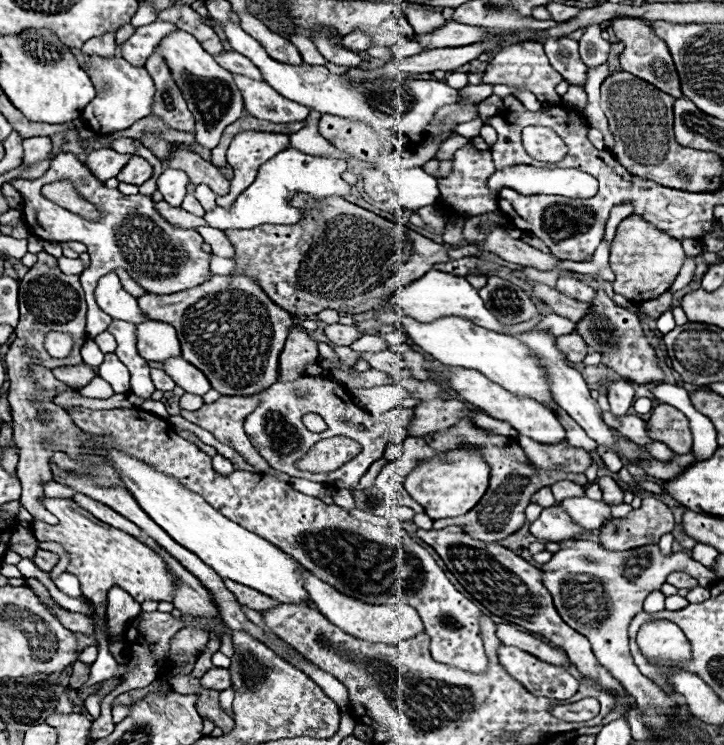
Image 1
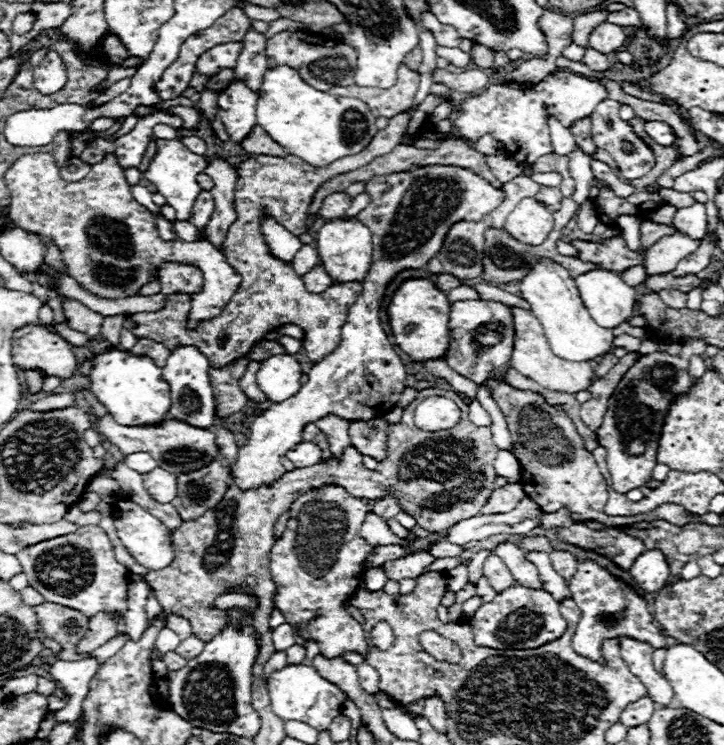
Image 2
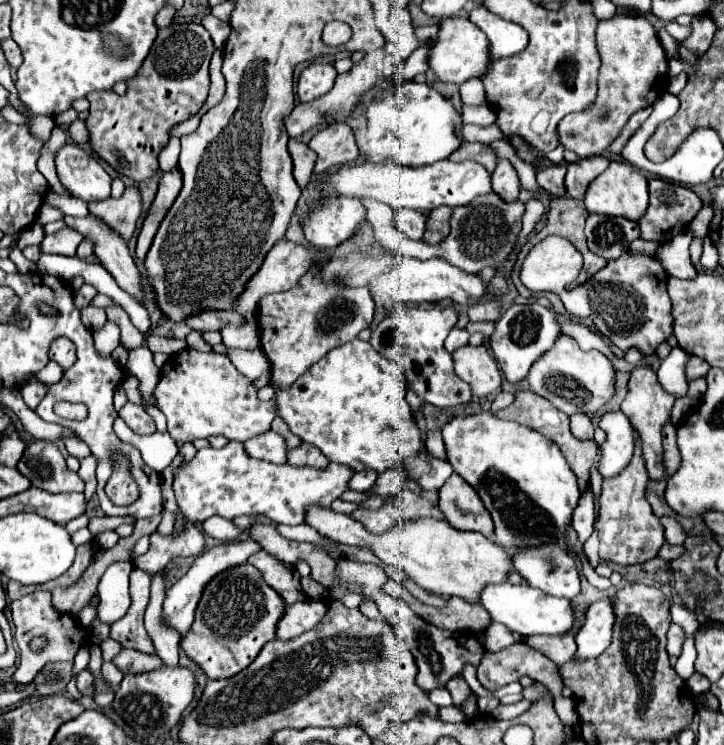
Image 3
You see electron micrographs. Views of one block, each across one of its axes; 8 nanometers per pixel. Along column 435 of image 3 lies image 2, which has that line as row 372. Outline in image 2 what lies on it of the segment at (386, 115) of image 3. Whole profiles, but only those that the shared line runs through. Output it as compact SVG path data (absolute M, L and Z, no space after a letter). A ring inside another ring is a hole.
M110 348L92 360L90 370L90 390L100 404L114 416L118 424L156 424L164 418L170 406L170 386L162 378L162 368L158 368L148 356L132 356L132 352Z

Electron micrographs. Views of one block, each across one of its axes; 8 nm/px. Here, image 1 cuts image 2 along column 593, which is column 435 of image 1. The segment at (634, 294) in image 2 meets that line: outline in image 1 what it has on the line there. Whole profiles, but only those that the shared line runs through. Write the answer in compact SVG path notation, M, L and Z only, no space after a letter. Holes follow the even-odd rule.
M430 270L420 280L412 282L410 286L404 286L400 292L396 292L384 306L400 308L404 314L416 318L418 322L432 322L440 316L462 316L466 320L472 320L474 324L482 324L482 328L490 328L494 332L506 332L510 326L504 326L498 322L490 310L484 306L482 298L478 296L478 290L466 282L466 278L452 276L446 272Z

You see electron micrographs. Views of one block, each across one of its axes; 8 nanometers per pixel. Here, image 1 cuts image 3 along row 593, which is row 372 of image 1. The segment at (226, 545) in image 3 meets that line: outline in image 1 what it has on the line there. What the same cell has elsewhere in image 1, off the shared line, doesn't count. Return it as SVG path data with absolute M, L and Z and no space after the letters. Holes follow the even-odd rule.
M168 358L164 362L164 370L180 388L190 394L204 396L210 390L210 382L206 380L206 376L184 358Z

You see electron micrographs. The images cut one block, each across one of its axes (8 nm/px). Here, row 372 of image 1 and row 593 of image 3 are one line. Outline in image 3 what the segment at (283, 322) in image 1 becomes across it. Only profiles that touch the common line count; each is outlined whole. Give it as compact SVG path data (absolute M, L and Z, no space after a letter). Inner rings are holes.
M242 564L230 572L222 572L222 576L216 576L206 586L206 592L202 594L202 600L196 608L196 620L182 640L182 648L206 672L210 680L230 678L242 672L258 656L266 642L274 640L274 624L278 622L278 616L282 616L282 604L284 600L262 580L262 574L254 566Z

